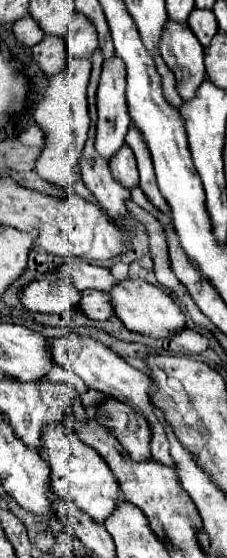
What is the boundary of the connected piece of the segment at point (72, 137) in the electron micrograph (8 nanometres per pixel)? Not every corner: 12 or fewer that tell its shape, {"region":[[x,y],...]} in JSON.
{"region":[[71,59],[35,107],[37,173],[75,181],[87,141],[91,61]]}

